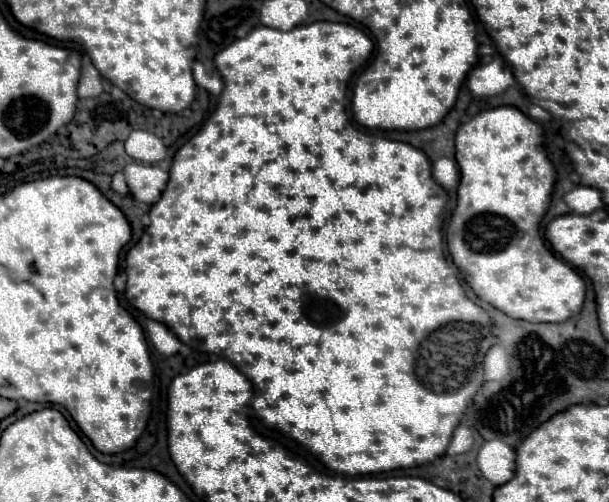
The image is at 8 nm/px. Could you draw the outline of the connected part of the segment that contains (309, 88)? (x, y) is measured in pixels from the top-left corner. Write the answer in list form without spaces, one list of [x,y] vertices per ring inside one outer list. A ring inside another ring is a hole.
[[[317,21],[317,23],[311,23],[311,25],[297,25],[295,29],[291,31],[279,31],[279,29],[271,29],[271,27],[255,27],[253,31],[249,31],[247,37],[243,39],[237,39],[235,43],[231,43],[229,47],[225,47],[221,53],[215,55],[215,67],[223,79],[223,91],[219,95],[219,103],[217,103],[217,109],[215,113],[203,123],[201,131],[189,139],[173,157],[173,163],[171,163],[171,171],[169,171],[169,183],[167,183],[167,189],[163,191],[161,199],[151,207],[149,211],[149,219],[151,219],[151,225],[143,231],[141,239],[137,241],[137,245],[133,245],[133,249],[127,251],[127,257],[125,257],[125,273],[127,273],[127,283],[125,283],[125,297],[129,301],[131,307],[139,309],[141,313],[145,313],[145,317],[153,319],[153,321],[159,321],[163,325],[167,325],[181,343],[185,343],[187,347],[191,349],[197,349],[197,351],[203,351],[203,353],[211,353],[211,355],[217,355],[221,359],[227,359],[233,367],[237,367],[253,385],[254,397],[252,398],[252,408],[255,411],[255,417],[271,427],[271,429],[277,429],[281,431],[285,437],[293,439],[295,443],[299,443],[305,451],[309,451],[317,461],[321,461],[327,469],[335,471],[335,473],[341,473],[341,475],[349,475],[349,477],[355,477],[355,475],[374,475],[377,473],[383,473],[383,471],[393,471],[393,469],[405,469],[405,467],[417,467],[417,465],[423,465],[423,463],[429,463],[433,459],[437,459],[439,455],[445,453],[447,445],[449,445],[449,439],[453,435],[453,429],[457,427],[459,419],[463,417],[471,397],[477,393],[477,389],[481,387],[483,383],[483,367],[481,367],[481,361],[483,361],[483,355],[487,353],[487,349],[493,345],[493,335],[491,335],[491,319],[489,315],[477,307],[463,291],[463,285],[459,281],[459,273],[453,265],[449,265],[449,261],[445,259],[445,253],[443,253],[443,241],[441,241],[441,219],[443,219],[443,207],[445,207],[445,201],[447,201],[447,191],[437,185],[431,177],[431,163],[429,159],[425,157],[423,151],[415,149],[413,145],[407,145],[407,143],[399,143],[399,141],[389,141],[389,139],[381,139],[381,137],[375,137],[375,135],[367,135],[363,131],[359,131],[351,119],[347,119],[347,113],[345,113],[345,91],[347,91],[347,81],[351,77],[351,73],[369,59],[373,51],[373,41],[357,27],[353,25],[345,25],[345,23],[331,23],[331,21]]]

